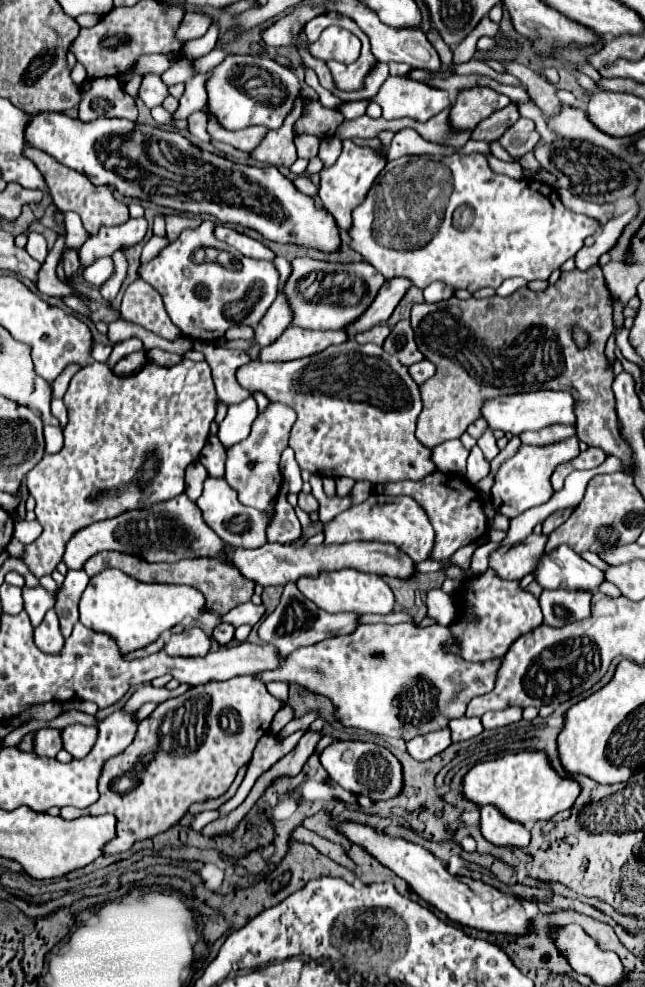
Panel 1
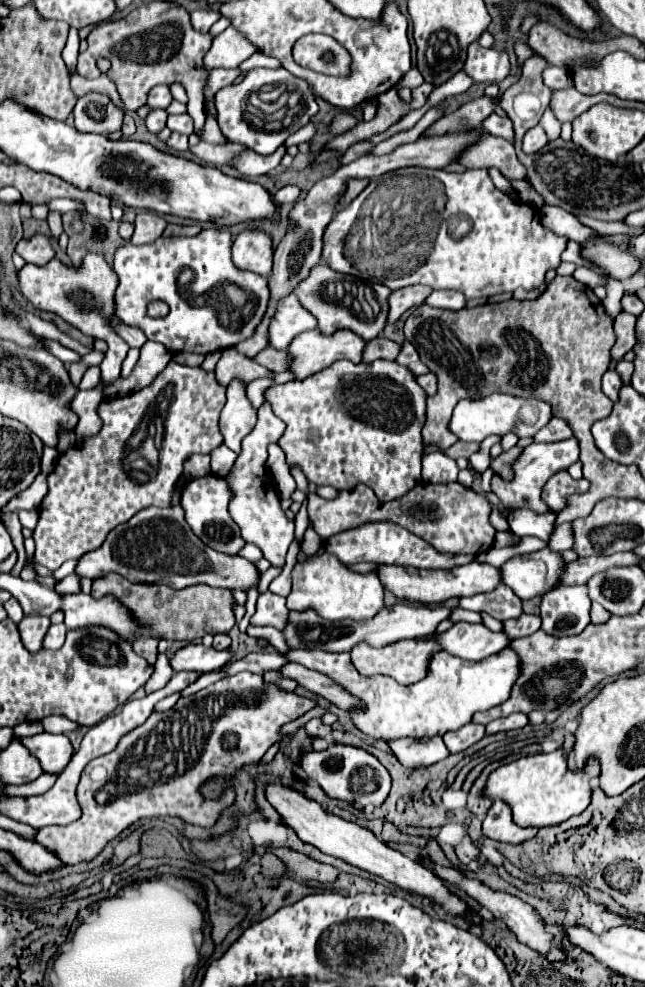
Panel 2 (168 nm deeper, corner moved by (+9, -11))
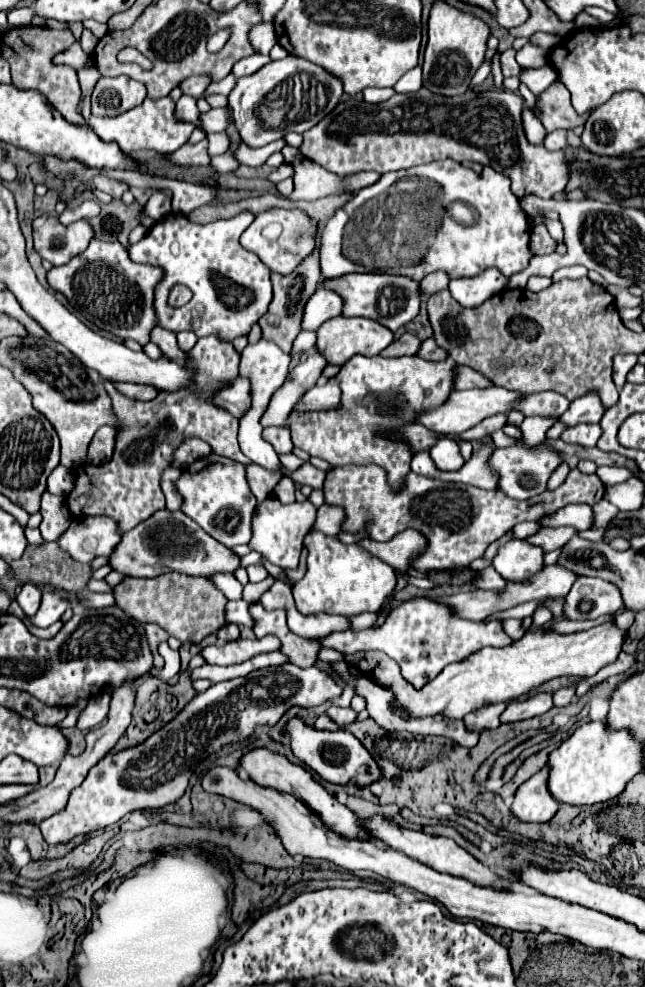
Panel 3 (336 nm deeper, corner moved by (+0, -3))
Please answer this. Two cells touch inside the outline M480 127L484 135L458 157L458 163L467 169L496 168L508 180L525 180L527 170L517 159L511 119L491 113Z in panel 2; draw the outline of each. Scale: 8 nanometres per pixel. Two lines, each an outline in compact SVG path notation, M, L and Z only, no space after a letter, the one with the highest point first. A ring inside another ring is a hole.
M491 113L486 119L483 119L480 127L484 129L484 132L489 132L489 134L496 137L510 142L514 140L513 122L508 117L501 118L499 115Z
M484 132L458 157L458 163L467 169L496 168L508 180L525 180L527 170L517 159L513 142Z

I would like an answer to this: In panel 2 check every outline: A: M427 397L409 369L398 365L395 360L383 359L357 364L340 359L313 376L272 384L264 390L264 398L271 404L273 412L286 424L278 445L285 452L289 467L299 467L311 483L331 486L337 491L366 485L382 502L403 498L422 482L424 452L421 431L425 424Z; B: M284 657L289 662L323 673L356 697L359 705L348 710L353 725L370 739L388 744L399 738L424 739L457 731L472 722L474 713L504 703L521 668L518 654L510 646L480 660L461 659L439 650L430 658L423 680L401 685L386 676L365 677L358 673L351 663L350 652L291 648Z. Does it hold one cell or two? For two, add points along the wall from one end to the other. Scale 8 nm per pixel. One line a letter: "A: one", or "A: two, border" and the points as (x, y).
A: one
B: one

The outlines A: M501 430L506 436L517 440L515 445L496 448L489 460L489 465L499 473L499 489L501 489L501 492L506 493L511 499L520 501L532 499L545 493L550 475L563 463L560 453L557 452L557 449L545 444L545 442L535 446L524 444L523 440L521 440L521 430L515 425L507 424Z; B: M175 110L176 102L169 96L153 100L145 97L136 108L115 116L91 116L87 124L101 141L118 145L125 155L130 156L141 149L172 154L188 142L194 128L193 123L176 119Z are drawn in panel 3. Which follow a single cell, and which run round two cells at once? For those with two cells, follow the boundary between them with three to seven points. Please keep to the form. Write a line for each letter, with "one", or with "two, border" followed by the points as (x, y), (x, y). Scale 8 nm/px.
A: one
B: one

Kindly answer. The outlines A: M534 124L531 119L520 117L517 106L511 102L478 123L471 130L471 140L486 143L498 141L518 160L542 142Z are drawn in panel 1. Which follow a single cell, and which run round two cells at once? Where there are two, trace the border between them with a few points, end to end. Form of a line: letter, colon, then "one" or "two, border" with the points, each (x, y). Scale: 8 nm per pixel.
A: two, border (520, 117), (508, 129), (498, 140)

